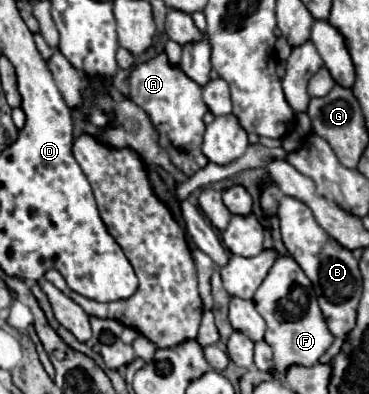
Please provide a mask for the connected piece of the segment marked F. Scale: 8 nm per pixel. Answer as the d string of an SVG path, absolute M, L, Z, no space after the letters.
M278 257L276 265L268 271L268 277L254 295L254 305L266 321L264 339L272 345L276 369L284 371L288 365L314 365L332 345L334 337L326 327L320 313L312 281L306 277L302 267L292 257Z

